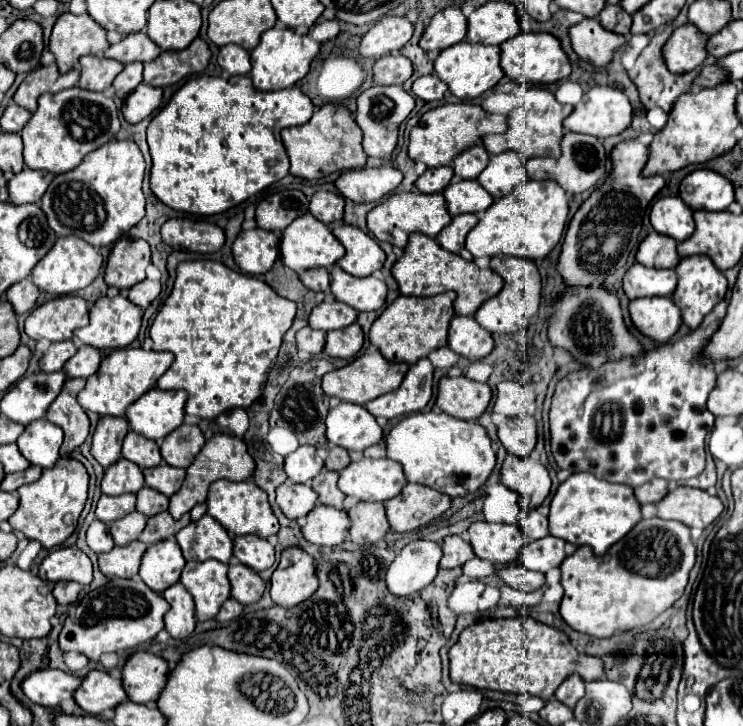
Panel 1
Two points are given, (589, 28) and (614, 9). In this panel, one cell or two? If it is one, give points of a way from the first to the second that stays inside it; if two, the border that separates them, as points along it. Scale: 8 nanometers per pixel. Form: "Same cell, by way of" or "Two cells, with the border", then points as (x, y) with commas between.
Two cells, with the border (598, 19), (599, 23), (604, 28), (606, 28), (606, 30), (609, 30), (610, 32), (616, 32), (616, 34), (628, 36)

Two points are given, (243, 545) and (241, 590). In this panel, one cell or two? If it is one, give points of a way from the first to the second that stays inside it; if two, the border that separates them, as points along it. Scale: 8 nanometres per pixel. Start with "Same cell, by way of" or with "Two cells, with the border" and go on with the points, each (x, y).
Two cells, with the border (236, 561), (240, 561), (242, 564), (245, 564), (246, 566), (248, 566), (248, 568), (252, 568), (252, 570), (255, 570), (258, 573)

